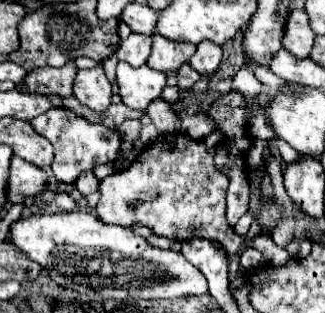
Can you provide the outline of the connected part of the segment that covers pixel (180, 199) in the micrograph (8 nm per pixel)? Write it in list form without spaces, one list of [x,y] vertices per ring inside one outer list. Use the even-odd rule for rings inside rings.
[[[204,139],[194,141],[194,145],[190,145],[186,151],[178,151],[178,159],[176,155],[170,155],[174,159],[166,159],[166,161],[158,161],[158,169],[156,167],[142,167],[142,161],[134,161],[128,169],[122,171],[114,171],[110,177],[104,177],[100,183],[100,201],[96,205],[96,213],[98,217],[108,223],[108,225],[120,225],[120,227],[130,227],[134,223],[138,225],[146,225],[154,235],[160,237],[168,237],[172,241],[188,241],[188,239],[208,239],[214,241],[218,245],[224,247],[224,251],[228,253],[228,279],[236,281],[238,279],[238,271],[240,271],[240,253],[244,249],[258,249],[262,251],[262,255],[266,257],[268,263],[272,265],[284,265],[288,263],[290,255],[286,249],[278,247],[270,235],[266,233],[258,233],[254,237],[248,235],[238,235],[234,231],[234,227],[228,225],[226,221],[226,191],[230,185],[228,175],[216,167],[214,157],[218,153],[218,145],[216,147],[206,147]]]

